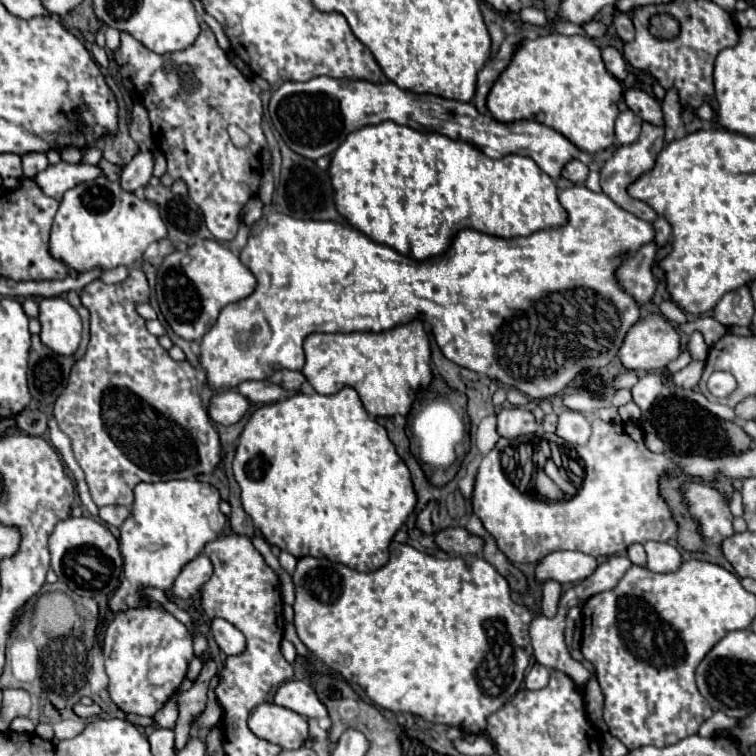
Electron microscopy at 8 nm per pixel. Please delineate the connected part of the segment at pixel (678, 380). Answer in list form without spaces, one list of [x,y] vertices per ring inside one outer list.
[[[691,362],[689,366],[685,366],[683,370],[673,374],[673,384],[677,388],[693,388],[693,386],[697,386],[703,368],[705,368],[705,362]]]

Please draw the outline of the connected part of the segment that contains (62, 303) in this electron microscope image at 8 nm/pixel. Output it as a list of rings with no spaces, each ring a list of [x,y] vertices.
[[[61,296],[39,302],[41,342],[61,356],[73,356],[81,342],[81,318]]]

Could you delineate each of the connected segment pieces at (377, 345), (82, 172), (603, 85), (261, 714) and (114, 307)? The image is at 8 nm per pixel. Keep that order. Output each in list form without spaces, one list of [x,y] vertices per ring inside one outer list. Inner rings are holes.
[[[413,320],[405,326],[397,326],[397,328],[391,328],[385,332],[309,334],[303,342],[303,350],[305,350],[307,362],[301,372],[319,394],[335,394],[343,386],[351,386],[357,390],[365,410],[371,416],[407,414],[411,410],[417,390],[429,386],[429,382],[431,382],[431,350],[429,350],[429,338],[425,334],[421,320]]]
[[[59,162],[55,166],[49,166],[47,170],[39,172],[39,176],[35,176],[35,182],[39,184],[39,188],[43,190],[45,196],[51,196],[53,200],[61,200],[63,194],[87,180],[93,180],[101,174],[101,170],[97,166],[87,166],[87,164],[67,164],[67,162]]]
[[[547,34],[525,40],[507,70],[493,84],[487,108],[499,122],[531,120],[553,128],[587,154],[601,152],[615,142],[613,124],[619,114],[617,102],[623,96],[619,80],[607,72],[601,50],[585,36]]]
[[[271,702],[255,706],[249,714],[247,724],[257,738],[281,748],[299,748],[309,736],[307,720],[303,716]]]
[[[131,268],[129,276],[119,284],[107,286],[101,280],[93,280],[83,288],[83,306],[89,310],[91,320],[91,340],[83,358],[71,366],[67,388],[55,400],[53,410],[59,430],[71,438],[75,460],[85,472],[89,492],[97,506],[131,506],[135,484],[211,474],[221,460],[219,434],[197,394],[197,386],[205,380],[203,370],[193,368],[189,362],[175,362],[159,346],[157,336],[147,332],[145,320],[135,310],[135,302],[149,302],[149,284],[139,268]]]

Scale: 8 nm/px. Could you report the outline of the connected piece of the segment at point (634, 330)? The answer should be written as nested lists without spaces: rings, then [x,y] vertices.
[[[649,314],[647,318],[635,322],[621,348],[619,348],[619,360],[627,370],[637,370],[637,372],[655,372],[665,368],[669,362],[673,362],[681,352],[681,336],[673,328],[669,320],[665,320],[661,314]]]

